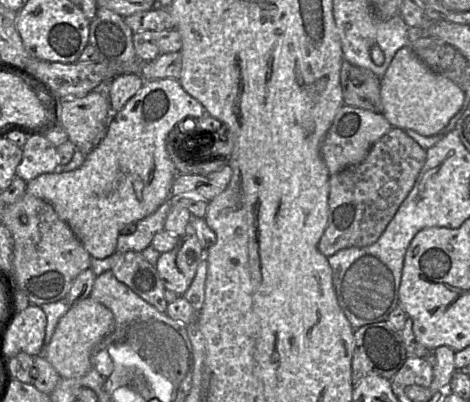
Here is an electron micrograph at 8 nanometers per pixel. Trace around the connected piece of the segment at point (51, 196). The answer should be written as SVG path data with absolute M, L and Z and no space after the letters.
M162 78L145 81L138 92L131 97L121 110L111 114L107 130L103 139L88 154L85 155L84 162L75 170L67 172L43 173L27 183L25 193L38 197L50 203L58 216L67 223L72 232L84 246L86 251L97 259L103 259L116 250L117 238L120 230L129 223L136 223L144 217L155 212L158 207L170 196L171 186L175 176L178 174L167 150L167 140L170 133L175 130L179 122L186 118L200 118L206 113L204 106L195 98L190 96L180 85L177 79Z

